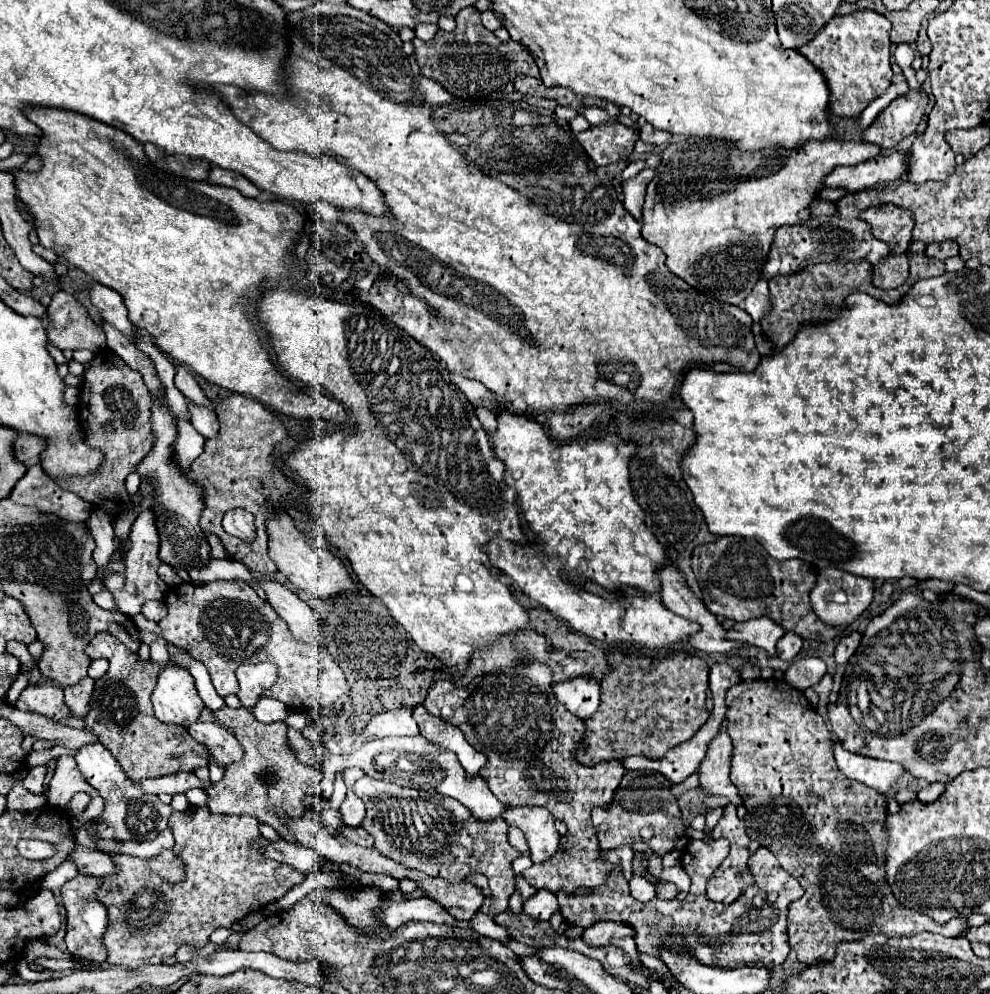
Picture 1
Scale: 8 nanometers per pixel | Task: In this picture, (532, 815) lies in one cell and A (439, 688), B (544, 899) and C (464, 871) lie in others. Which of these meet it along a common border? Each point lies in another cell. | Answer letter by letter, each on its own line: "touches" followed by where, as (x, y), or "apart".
A: touches (536, 806)
B: apart
C: touches (505, 821)

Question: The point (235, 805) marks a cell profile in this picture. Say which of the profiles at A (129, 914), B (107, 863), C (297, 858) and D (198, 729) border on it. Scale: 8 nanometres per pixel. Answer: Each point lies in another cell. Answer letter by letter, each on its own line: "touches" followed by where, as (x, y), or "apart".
A: touches (233, 814)
B: apart
C: touches (288, 840)
D: touches (235, 739)

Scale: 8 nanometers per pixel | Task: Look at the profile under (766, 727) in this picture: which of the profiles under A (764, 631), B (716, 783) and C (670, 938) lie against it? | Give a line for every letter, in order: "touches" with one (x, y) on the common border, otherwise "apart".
A: apart
B: touches (730, 769)
C: touches (795, 879)

